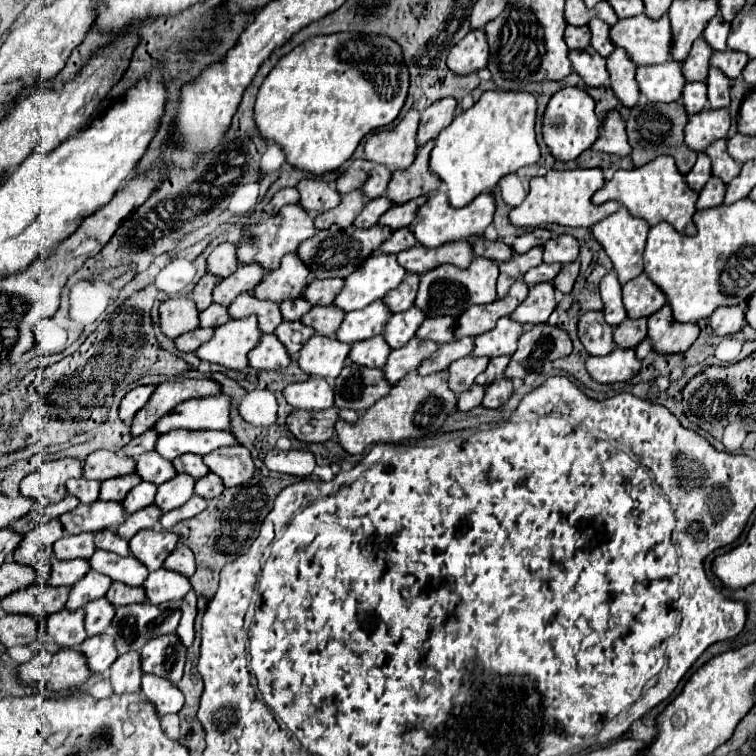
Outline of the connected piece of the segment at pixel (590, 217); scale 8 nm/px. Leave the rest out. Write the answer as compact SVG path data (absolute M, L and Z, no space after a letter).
M599 168L589 170L551 170L541 178L531 178L529 194L521 202L521 206L509 212L509 222L519 228L539 228L545 224L561 224L561 226L579 226L591 228L603 218L611 216L619 210L619 202L607 202L603 206L591 204L591 196L605 184L603 172Z

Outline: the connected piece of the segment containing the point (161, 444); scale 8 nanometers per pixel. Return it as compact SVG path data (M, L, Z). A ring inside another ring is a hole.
M171 430L171 434L163 434L157 438L155 452L173 462L181 454L199 454L205 456L217 448L223 446L233 446L235 438L227 432L217 432L217 430L199 430L191 434L191 430Z

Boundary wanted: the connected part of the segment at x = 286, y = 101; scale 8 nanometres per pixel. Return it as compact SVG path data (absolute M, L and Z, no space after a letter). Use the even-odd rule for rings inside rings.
M363 32L313 36L283 56L269 72L257 94L255 122L259 122L263 138L277 142L287 152L287 160L295 168L321 176L347 162L363 136L391 124L405 104L407 90L409 70L405 66L403 52L389 36Z

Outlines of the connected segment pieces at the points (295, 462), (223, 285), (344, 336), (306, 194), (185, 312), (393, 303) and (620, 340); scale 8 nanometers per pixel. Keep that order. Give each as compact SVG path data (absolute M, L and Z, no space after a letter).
M269 450L263 458L265 466L271 472L279 472L279 474L289 474L289 476L297 476L297 478L307 478L311 476L313 468L315 468L315 456L309 450Z
M239 266L231 276L223 278L213 290L213 302L221 306L229 306L239 294L253 292L259 280L265 276L261 266Z
M381 300L375 302L375 306L367 306L367 310L347 312L335 334L335 340L345 344L369 340L383 332L383 322L387 322L389 316L391 312L381 304Z
M303 178L295 188L299 192L299 206L311 216L335 208L341 198L337 190L329 188L327 182L317 178Z
M181 296L181 298L165 300L159 306L161 332L167 338L175 340L177 336L181 336L185 332L191 332L191 330L195 330L199 326L197 316L199 316L199 312L195 310L195 304L191 304L191 298Z
M407 274L403 278L403 282L399 284L397 290L391 290L383 296L383 304L393 312L405 312L413 306L413 300L415 300L415 290L419 286L419 278L415 278L415 274Z
M623 320L615 330L613 330L613 342L619 348L635 348L643 338L647 336L647 320Z

